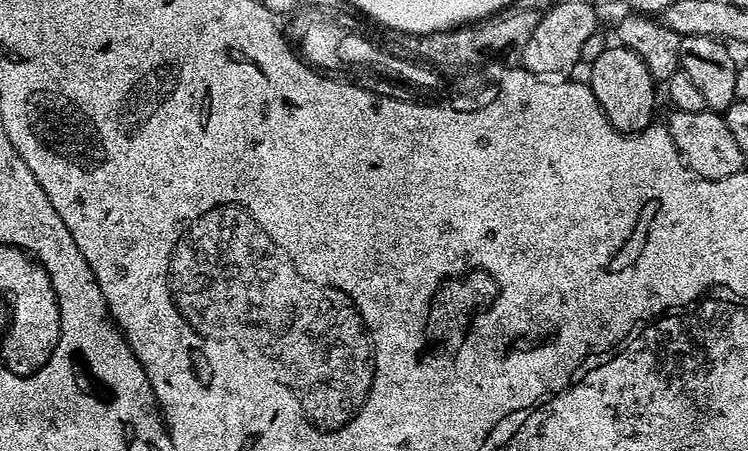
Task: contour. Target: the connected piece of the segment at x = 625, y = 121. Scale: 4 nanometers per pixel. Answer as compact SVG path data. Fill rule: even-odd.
M619 46L605 47L602 54L598 54L598 58L587 69L588 77L586 83L589 90L594 94L594 98L598 102L598 106L604 111L608 121L619 132L627 132L629 134L639 134L653 123L654 116L652 111L656 108L656 88L657 81L652 79L644 63L629 48L621 48Z

